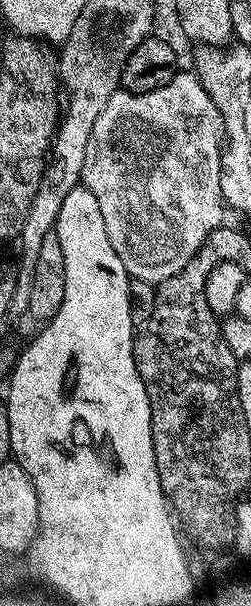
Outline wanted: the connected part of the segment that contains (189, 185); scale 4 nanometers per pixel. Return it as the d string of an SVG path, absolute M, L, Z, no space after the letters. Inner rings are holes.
M188 73L174 74L173 79L167 84L163 84L163 88L155 88L151 92L136 94L130 90L117 89L111 96L111 100L107 100L103 112L99 112L99 120L95 120L95 128L91 128L91 140L87 140L87 156L83 156L81 182L99 203L99 212L103 216L103 224L107 228L107 240L111 240L111 248L115 248L115 256L119 256L119 260L123 260L123 268L130 278L147 280L154 284L178 274L187 264L187 260L191 260L195 256L195 252L199 252L199 248L205 243L207 236L211 236L211 232L222 225L224 218L221 217L227 214L219 188L223 153L223 127L219 108L215 108L215 100L211 100L211 96L207 96L207 88L203 88L196 73Z

